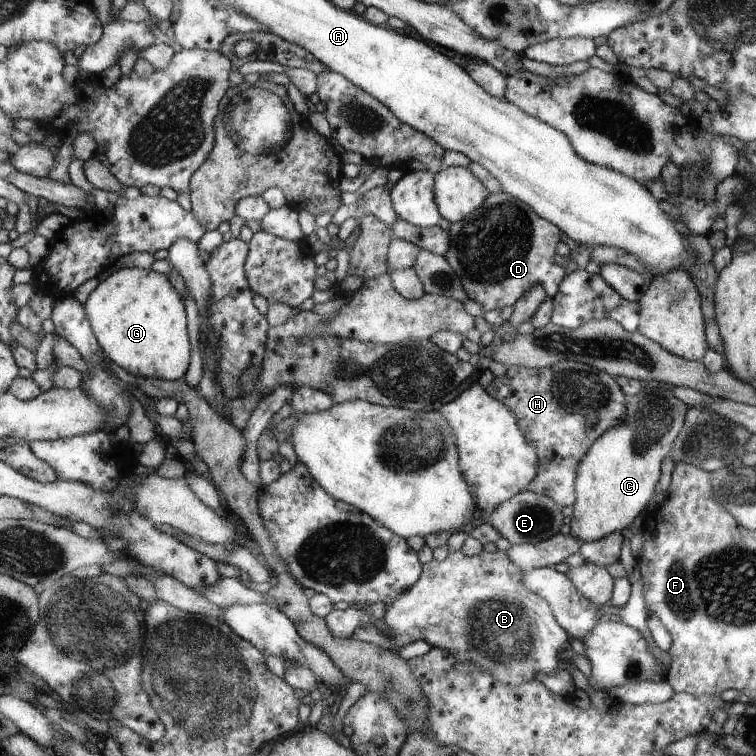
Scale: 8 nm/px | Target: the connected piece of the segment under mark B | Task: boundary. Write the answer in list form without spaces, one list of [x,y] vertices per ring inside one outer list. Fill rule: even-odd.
[[[499,549],[497,552],[494,552],[494,553],[488,553],[488,552],[483,551],[481,554],[478,554],[472,557],[465,556],[464,553],[462,553],[461,551],[458,551],[458,552],[449,552],[448,557],[442,561],[439,561],[433,558],[433,560],[431,560],[430,562],[428,562],[428,564],[426,564],[426,567],[424,568],[424,571],[422,572],[421,580],[418,580],[417,583],[415,583],[413,587],[408,588],[406,592],[402,592],[402,595],[398,596],[397,600],[394,600],[394,603],[386,605],[386,612],[384,616],[382,617],[382,620],[384,620],[385,624],[387,625],[387,630],[382,631],[382,632],[384,632],[383,633],[384,636],[390,638],[392,650],[396,650],[396,649],[393,649],[393,646],[396,648],[402,648],[405,645],[414,643],[415,641],[424,640],[425,642],[428,642],[428,644],[430,644],[430,646],[432,647],[449,649],[450,652],[456,653],[457,657],[460,657],[462,661],[465,661],[466,664],[470,666],[470,668],[478,668],[478,670],[482,670],[482,668],[486,668],[486,672],[494,672],[494,676],[496,676],[498,680],[504,681],[505,684],[522,684],[522,682],[526,682],[526,680],[537,680],[536,674],[538,674],[538,672],[540,672],[540,674],[554,674],[555,670],[558,670],[558,671],[569,670],[570,671],[571,667],[573,666],[571,664],[568,664],[568,662],[566,662],[566,660],[562,658],[562,652],[566,652],[566,654],[570,654],[570,652],[573,652],[572,648],[570,648],[570,636],[568,636],[569,633],[566,632],[564,628],[561,628],[560,625],[558,625],[557,618],[553,616],[553,610],[550,609],[550,606],[546,604],[546,602],[542,600],[542,598],[538,596],[537,593],[530,592],[530,590],[526,588],[524,584],[522,584],[522,571],[518,570],[518,567],[514,565],[512,561],[509,560],[509,557],[506,556],[506,552],[500,551]]]

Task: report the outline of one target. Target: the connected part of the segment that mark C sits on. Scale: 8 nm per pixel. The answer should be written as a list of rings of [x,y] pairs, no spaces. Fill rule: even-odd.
[[[654,380],[644,381],[642,384],[643,388],[636,396],[627,397],[629,415],[622,422],[622,426],[612,428],[602,435],[581,462],[575,488],[577,500],[573,505],[570,530],[572,536],[576,536],[576,540],[580,538],[583,543],[596,542],[614,534],[616,530],[622,530],[628,524],[632,525],[632,520],[642,512],[644,504],[654,496],[654,486],[660,480],[662,460],[670,454],[672,444],[681,435],[682,426],[685,426],[684,414],[689,407],[670,392],[670,385]]]

